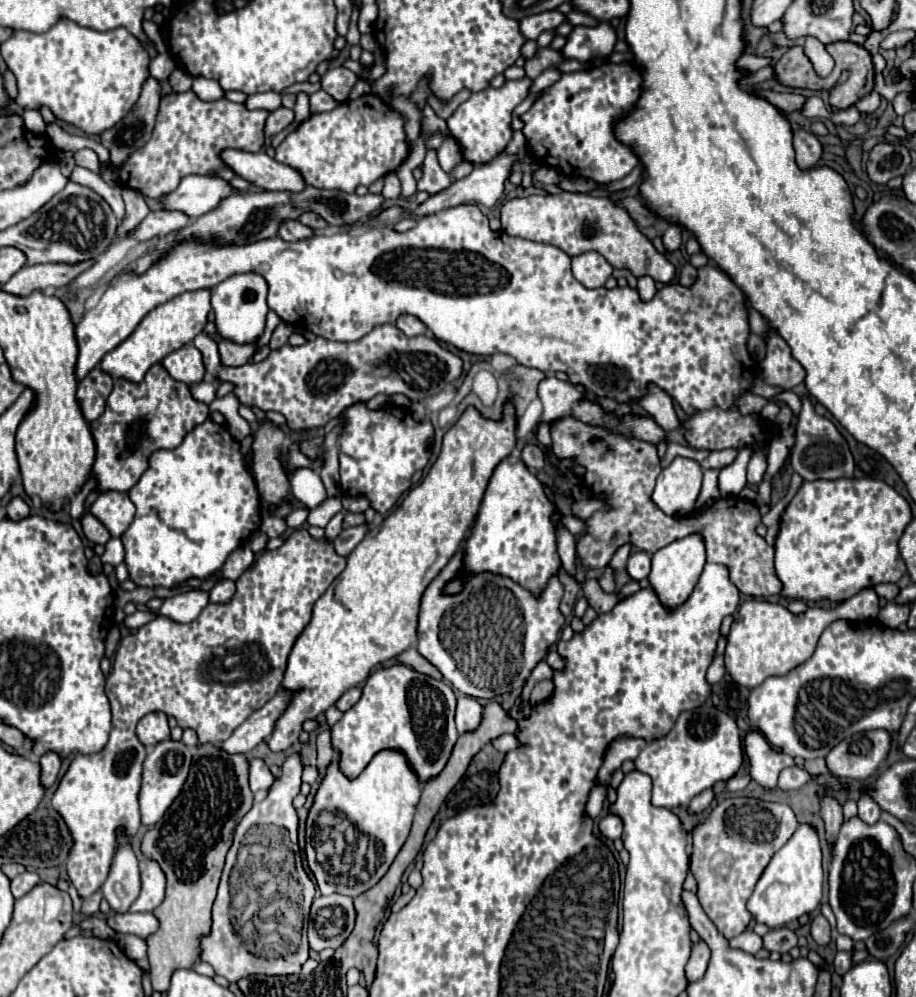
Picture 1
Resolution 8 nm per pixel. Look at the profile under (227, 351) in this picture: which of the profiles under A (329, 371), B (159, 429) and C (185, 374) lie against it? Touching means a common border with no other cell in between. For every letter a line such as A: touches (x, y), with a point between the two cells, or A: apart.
A: touches (224, 362)
B: apart
C: apart

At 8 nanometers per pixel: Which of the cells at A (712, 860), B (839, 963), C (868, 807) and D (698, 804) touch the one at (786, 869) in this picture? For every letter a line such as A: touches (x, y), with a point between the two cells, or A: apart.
A: touches (763, 871)
B: apart
C: apart
D: apart

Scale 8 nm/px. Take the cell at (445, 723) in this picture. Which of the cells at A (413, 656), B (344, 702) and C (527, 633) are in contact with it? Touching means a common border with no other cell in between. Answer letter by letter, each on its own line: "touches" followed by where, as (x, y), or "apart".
A: touches (420, 672)
B: touches (357, 701)
C: touches (451, 686)

